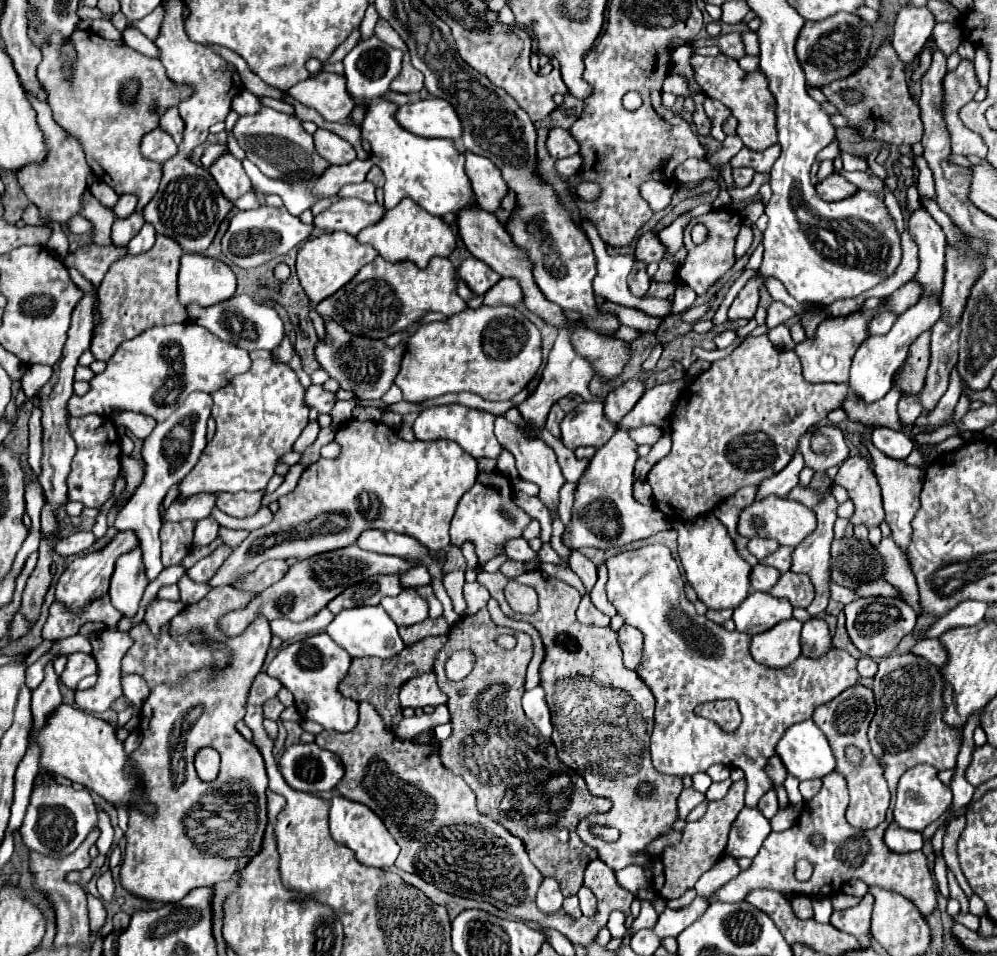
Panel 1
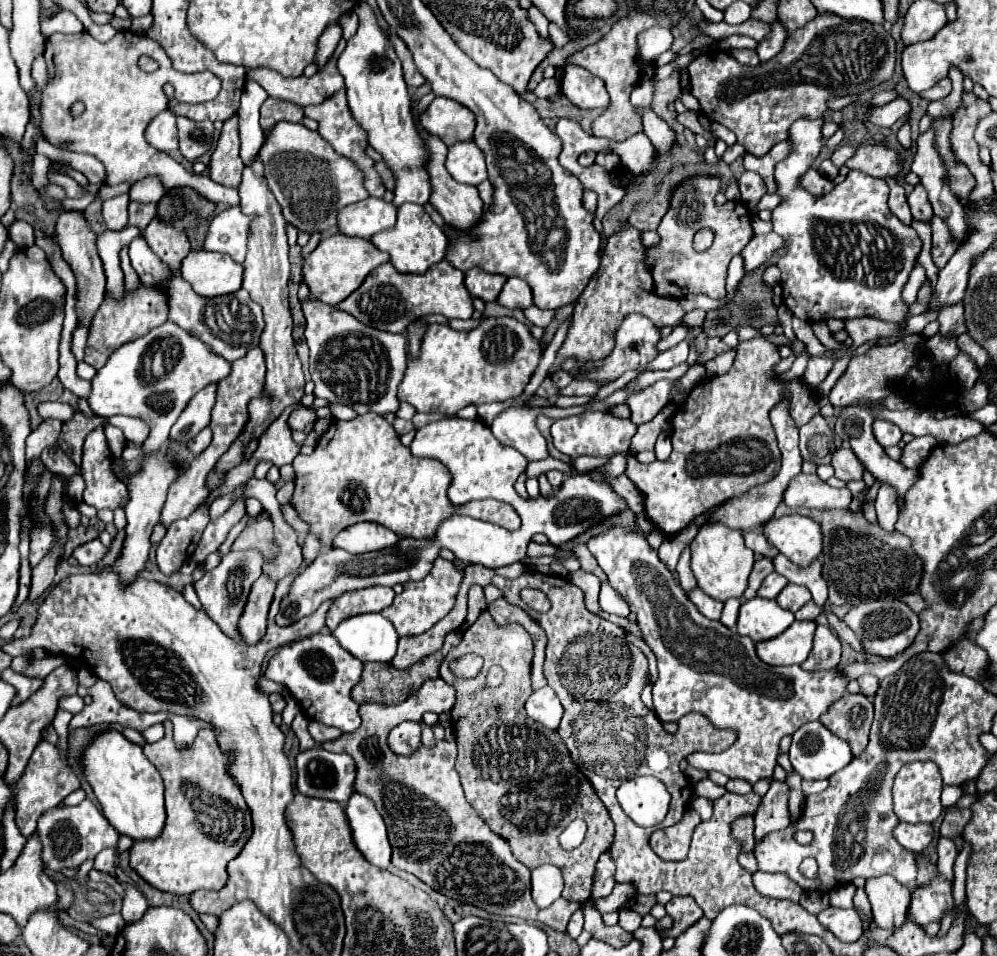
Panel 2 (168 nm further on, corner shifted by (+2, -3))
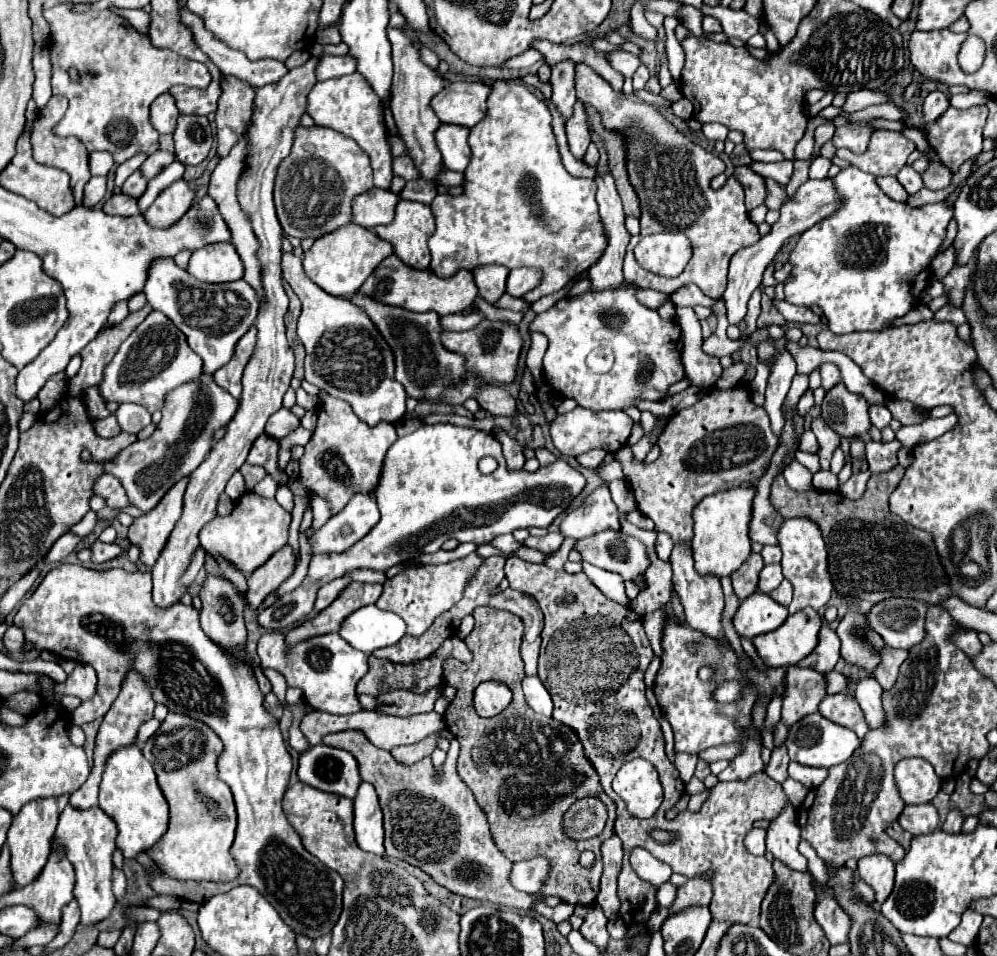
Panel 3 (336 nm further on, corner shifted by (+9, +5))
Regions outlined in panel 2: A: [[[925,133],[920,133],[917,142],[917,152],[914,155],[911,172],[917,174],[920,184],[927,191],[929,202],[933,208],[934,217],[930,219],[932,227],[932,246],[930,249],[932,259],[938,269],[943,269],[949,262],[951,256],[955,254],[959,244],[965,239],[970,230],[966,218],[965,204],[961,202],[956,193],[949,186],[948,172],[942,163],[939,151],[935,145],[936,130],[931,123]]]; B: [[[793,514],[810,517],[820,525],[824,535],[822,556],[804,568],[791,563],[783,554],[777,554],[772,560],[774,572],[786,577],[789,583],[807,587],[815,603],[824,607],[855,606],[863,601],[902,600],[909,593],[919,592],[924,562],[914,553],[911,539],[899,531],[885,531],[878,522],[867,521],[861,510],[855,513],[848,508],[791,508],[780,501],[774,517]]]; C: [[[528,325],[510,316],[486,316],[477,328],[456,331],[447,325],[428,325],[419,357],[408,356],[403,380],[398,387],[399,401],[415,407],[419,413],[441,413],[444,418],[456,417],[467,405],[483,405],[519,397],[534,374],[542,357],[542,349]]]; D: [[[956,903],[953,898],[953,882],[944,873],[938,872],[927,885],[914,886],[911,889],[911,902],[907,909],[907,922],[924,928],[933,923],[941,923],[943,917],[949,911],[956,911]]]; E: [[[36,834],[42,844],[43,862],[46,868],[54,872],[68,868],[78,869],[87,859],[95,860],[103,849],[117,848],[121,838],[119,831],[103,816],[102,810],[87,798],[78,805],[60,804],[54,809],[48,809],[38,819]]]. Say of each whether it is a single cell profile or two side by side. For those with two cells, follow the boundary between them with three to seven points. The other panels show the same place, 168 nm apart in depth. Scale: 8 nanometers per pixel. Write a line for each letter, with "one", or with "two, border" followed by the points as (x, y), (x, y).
A: two, border (934, 216), (938, 216), (942, 220), (950, 230), (950, 235), (958, 244)
B: two, border (819, 559), (821, 564), (820, 575), (826, 583), (828, 604)
C: one
D: one
E: one

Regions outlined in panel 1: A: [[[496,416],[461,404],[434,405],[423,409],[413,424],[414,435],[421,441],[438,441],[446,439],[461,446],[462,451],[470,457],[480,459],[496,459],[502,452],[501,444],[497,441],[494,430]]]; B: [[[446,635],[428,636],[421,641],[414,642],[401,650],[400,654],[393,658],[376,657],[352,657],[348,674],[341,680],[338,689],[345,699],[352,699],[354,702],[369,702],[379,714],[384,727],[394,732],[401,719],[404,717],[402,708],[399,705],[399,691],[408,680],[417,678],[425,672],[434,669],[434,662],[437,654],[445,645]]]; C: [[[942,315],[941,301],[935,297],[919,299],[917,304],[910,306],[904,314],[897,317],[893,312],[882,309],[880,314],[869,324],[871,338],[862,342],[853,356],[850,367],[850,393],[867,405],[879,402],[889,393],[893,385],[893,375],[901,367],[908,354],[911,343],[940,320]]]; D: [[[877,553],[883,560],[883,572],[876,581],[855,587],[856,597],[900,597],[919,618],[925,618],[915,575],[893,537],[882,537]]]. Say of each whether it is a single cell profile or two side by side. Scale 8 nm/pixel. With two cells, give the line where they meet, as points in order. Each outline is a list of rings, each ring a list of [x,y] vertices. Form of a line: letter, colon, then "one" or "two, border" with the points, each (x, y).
A: one
B: one
C: two, border (898, 317), (885, 333), (872, 335)
D: two, border (879, 577), (884, 579), (898, 596)

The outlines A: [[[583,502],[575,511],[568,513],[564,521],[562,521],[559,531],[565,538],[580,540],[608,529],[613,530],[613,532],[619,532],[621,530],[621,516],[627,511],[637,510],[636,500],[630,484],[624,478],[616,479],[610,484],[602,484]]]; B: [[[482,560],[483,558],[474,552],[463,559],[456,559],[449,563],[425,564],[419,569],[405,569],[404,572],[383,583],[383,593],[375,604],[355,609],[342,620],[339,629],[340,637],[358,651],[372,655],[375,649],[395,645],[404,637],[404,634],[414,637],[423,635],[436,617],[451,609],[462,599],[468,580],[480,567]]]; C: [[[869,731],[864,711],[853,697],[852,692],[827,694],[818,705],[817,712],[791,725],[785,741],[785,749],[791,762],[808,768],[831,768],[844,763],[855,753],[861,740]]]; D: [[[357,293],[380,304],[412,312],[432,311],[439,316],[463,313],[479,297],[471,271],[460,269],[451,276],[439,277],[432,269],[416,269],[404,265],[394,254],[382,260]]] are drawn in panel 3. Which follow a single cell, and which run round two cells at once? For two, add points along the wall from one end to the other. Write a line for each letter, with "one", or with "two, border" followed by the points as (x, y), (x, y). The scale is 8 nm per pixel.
A: two, border (609, 484), (608, 490), (611, 501), (622, 514)
B: two, border (374, 604), (384, 610), (390, 610), (397, 614), (405, 625), (406, 633)
C: two, border (817, 712), (841, 726), (846, 726), (861, 739)
D: one

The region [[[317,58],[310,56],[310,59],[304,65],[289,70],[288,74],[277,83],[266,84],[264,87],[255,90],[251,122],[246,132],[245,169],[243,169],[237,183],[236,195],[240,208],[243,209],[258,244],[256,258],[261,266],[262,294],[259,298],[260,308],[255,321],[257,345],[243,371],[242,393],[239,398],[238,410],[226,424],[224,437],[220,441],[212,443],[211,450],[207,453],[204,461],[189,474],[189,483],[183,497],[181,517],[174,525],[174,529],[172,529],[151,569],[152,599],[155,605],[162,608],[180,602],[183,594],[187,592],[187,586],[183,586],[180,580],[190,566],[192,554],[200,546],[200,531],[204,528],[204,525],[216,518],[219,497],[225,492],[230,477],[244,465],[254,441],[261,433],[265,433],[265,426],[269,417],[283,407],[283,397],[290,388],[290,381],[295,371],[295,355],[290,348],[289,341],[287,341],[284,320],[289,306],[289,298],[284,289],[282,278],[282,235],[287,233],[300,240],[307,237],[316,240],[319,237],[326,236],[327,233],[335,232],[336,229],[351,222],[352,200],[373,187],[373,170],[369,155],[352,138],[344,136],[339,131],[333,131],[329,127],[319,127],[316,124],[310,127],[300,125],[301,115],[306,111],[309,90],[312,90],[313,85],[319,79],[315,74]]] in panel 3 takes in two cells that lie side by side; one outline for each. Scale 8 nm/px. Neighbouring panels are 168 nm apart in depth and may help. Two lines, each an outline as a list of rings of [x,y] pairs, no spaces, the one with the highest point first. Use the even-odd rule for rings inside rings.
[[[317,58],[310,59],[301,67],[289,70],[277,83],[266,84],[255,90],[251,122],[247,128],[247,147],[245,147],[242,175],[236,187],[240,208],[249,221],[253,236],[256,236],[256,258],[261,266],[260,308],[255,321],[257,345],[243,371],[242,393],[238,410],[226,424],[226,434],[220,441],[212,443],[211,450],[196,470],[189,474],[189,483],[183,497],[183,511],[168,540],[165,542],[156,563],[152,567],[152,599],[160,607],[169,607],[180,602],[187,592],[187,586],[180,582],[190,566],[192,554],[200,546],[199,534],[204,525],[216,518],[216,507],[221,494],[234,474],[244,465],[246,456],[256,438],[265,433],[269,417],[280,409],[285,393],[295,371],[295,355],[287,341],[284,316],[288,310],[289,298],[282,278],[282,235],[284,231],[278,221],[273,200],[276,168],[282,159],[290,154],[294,132],[300,126],[301,115],[306,111],[307,95],[318,82],[315,74]]]
[[[316,124],[310,127],[300,125],[294,132],[290,154],[282,159],[276,168],[273,200],[278,221],[284,234],[287,233],[300,240],[307,237],[319,239],[350,223],[352,200],[372,187],[373,170],[369,155],[352,138],[344,136],[339,131],[333,131],[329,127],[319,127]]]

